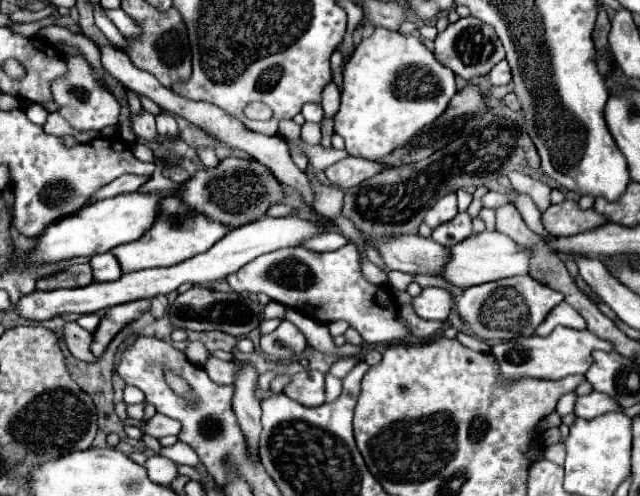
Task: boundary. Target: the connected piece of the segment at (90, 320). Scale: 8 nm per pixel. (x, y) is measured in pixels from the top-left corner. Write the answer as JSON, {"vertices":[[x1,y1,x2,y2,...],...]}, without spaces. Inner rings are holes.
{"vertices":[[96,313,83,314,77,319,77,323,79,323,83,329,87,329,89,333,95,331,95,327,98,327,99,321,100,317]]}

